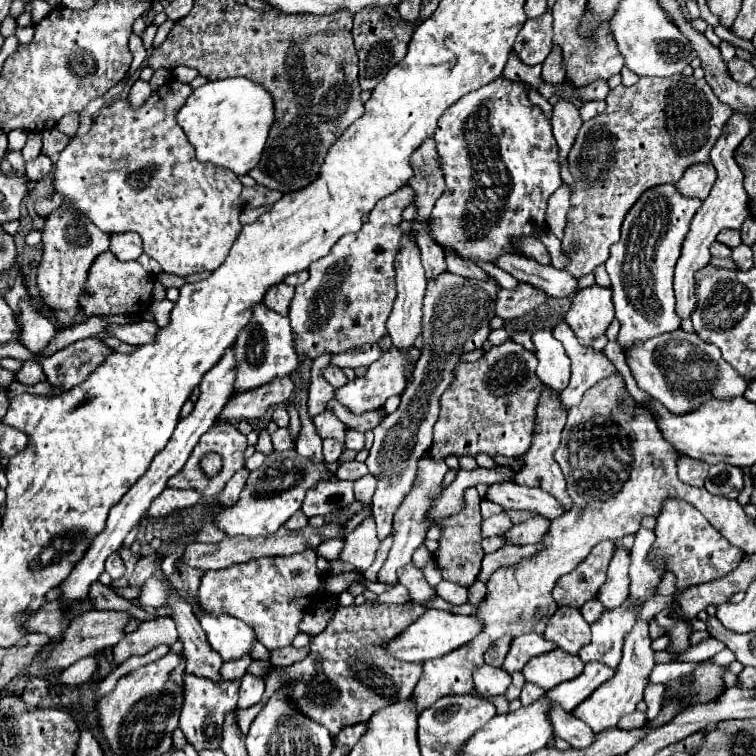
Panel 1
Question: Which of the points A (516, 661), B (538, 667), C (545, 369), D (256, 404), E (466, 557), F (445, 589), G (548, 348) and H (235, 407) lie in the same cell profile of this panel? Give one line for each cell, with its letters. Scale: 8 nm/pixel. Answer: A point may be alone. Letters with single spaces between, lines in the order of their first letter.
A
B
C G
D H
E
F

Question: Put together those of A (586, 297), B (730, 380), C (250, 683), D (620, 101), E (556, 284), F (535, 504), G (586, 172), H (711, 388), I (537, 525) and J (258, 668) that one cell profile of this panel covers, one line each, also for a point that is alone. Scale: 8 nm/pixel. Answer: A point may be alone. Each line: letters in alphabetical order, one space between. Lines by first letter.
A
B H
C
D G
E
F
I
J

